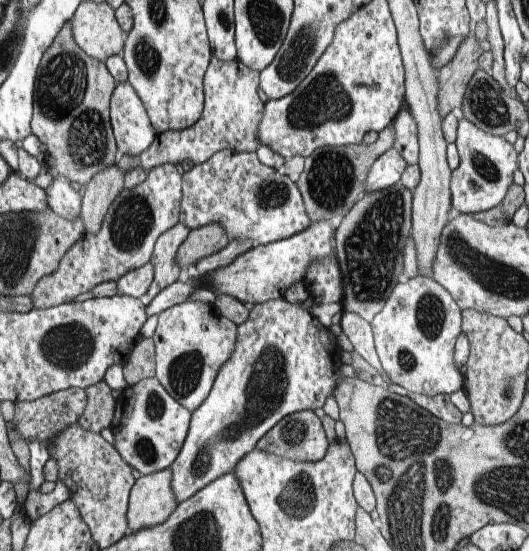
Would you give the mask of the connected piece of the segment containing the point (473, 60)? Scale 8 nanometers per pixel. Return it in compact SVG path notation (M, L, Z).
M471 26L470 34L464 38L464 42L458 46L454 58L442 66L439 72L439 109L443 118L448 113L460 110L466 86L479 69L479 58L483 50L472 28Z

